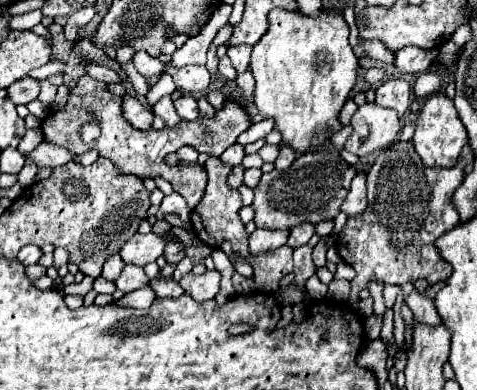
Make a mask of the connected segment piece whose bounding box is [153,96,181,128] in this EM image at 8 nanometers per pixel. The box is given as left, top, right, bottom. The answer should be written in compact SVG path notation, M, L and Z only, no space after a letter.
M163 96L155 106L153 106L153 114L161 116L165 120L165 126L169 128L177 128L181 124L181 118L177 116L175 108L173 108L173 100L171 96Z

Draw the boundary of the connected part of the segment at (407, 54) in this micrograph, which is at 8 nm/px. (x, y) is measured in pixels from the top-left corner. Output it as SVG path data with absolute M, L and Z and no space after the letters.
M405 46L399 52L395 52L393 64L401 74L417 74L417 72L425 72L437 56L439 56L437 50L423 50L417 46Z

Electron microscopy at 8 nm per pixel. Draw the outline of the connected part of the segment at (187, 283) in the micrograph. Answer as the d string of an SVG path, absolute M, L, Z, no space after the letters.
M207 270L199 276L193 276L193 274L185 274L179 282L179 286L189 292L197 302L205 302L205 300L211 300L217 296L219 292L219 280L221 280L221 274L217 270Z

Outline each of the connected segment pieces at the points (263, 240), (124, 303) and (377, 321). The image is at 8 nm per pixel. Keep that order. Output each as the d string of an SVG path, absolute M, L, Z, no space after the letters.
M257 228L249 236L249 254L259 256L269 250L277 250L279 246L287 242L287 236L289 236L287 230L259 230Z
M147 286L147 288L141 288L141 290L129 292L123 298L113 300L111 304L113 306L121 306L121 308L149 308L155 298L157 298L155 290L151 286Z
M372 315L365 321L364 331L369 340L373 341L379 338L382 329L383 318Z

